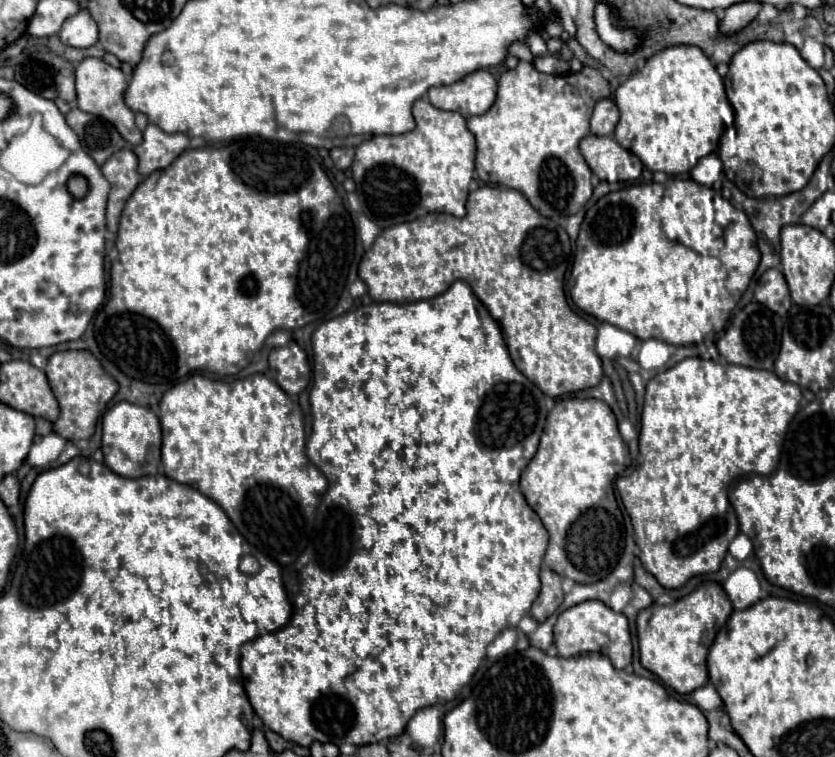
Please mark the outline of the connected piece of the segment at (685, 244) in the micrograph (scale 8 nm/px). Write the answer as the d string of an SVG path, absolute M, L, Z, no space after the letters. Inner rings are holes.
M693 180L633 184L609 192L587 210L571 267L571 300L579 310L591 316L601 314L601 322L627 330L639 340L657 338L671 346L699 344L723 332L759 260L757 236L747 214L743 210L739 212L739 208L719 192L713 196L712 188L695 184Z

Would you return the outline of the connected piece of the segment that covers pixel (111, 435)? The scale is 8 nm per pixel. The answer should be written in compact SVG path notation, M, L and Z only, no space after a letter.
M117 402L113 408L109 408L103 414L103 454L105 464L121 476L127 474L141 474L143 470L149 470L151 464L157 464L159 456L159 444L161 444L161 424L159 418L151 408L131 404L131 402Z

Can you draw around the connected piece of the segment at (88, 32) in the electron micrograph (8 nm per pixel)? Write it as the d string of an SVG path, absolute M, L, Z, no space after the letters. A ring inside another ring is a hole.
M81 10L79 14L63 22L57 36L65 46L89 48L97 42L97 24L93 22L93 18L89 18L89 14L85 14L85 10Z

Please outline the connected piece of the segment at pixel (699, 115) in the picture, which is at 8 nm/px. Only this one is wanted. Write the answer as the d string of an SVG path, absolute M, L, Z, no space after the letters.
M671 46L651 56L641 70L633 72L627 82L617 88L615 102L621 114L615 128L615 140L625 150L639 156L651 172L689 172L703 156L717 150L721 134L734 123L734 112L727 100L723 80L711 60L697 50L697 46Z

